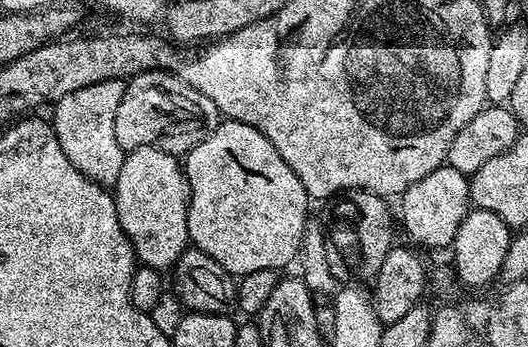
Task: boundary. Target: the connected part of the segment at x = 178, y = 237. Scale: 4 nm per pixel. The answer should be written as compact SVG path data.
M155 145L130 150L123 158L121 175L113 186L117 215L125 235L142 264L160 271L170 270L189 248L187 203L189 186L180 158Z

